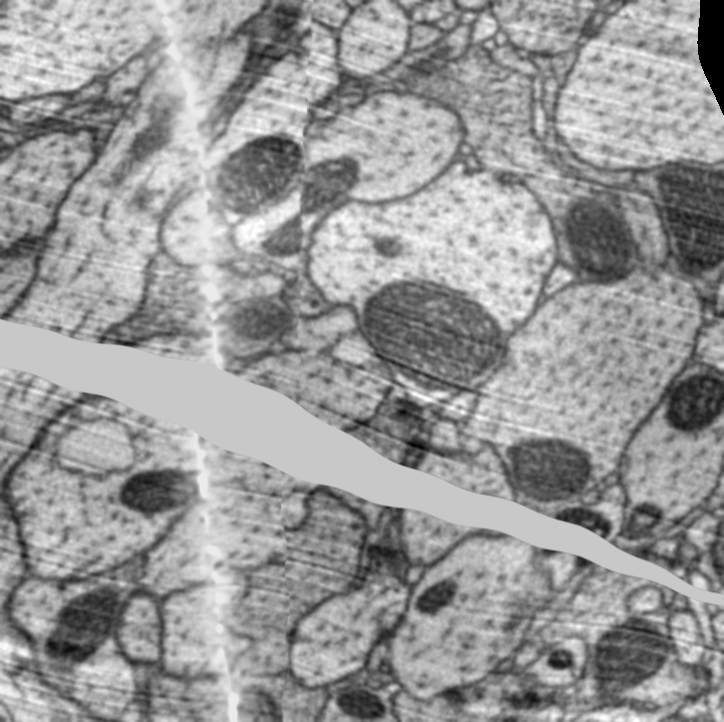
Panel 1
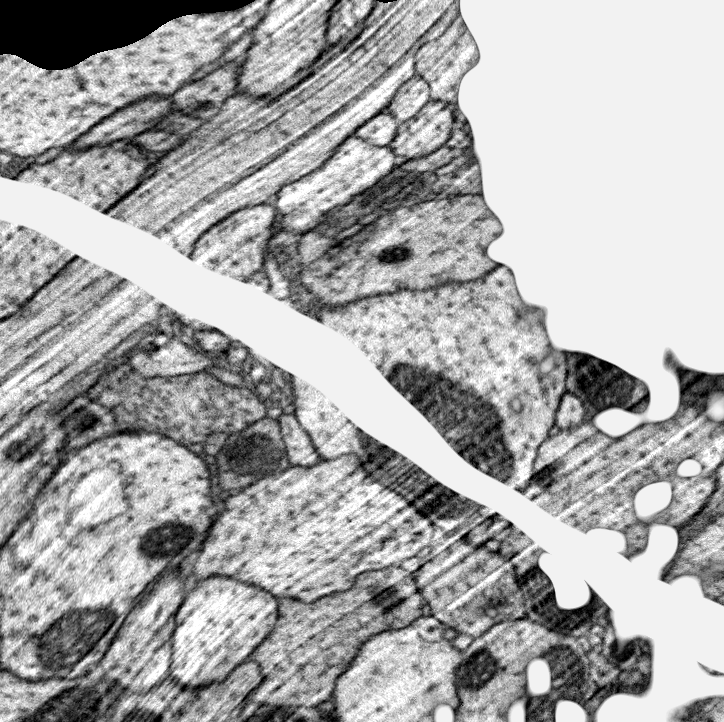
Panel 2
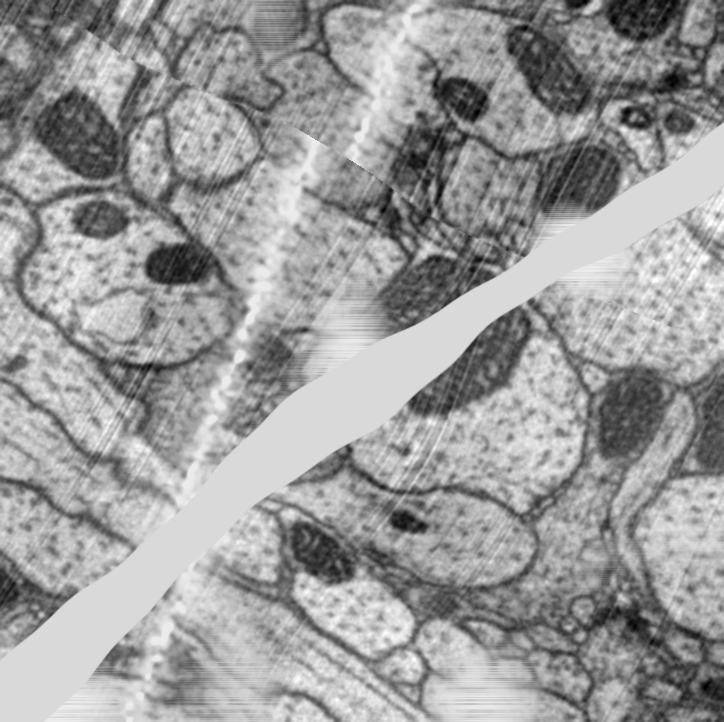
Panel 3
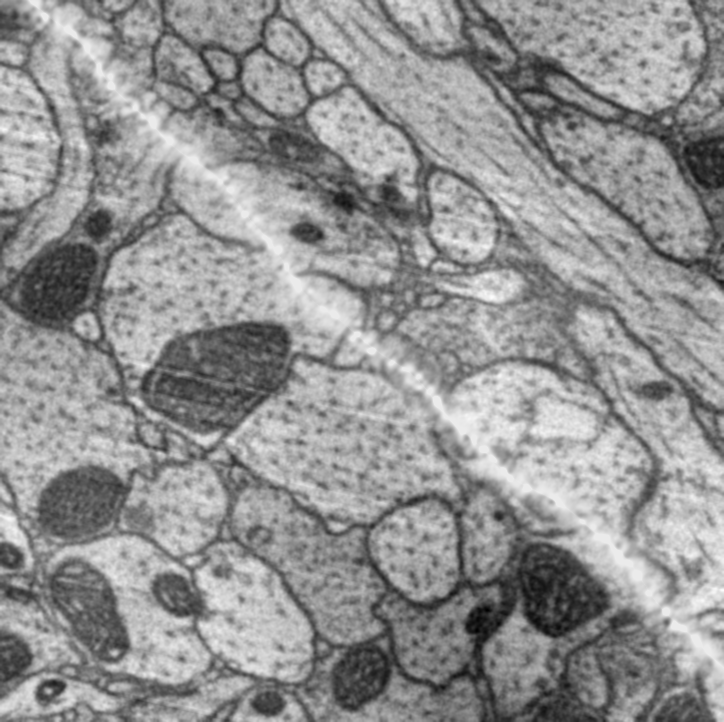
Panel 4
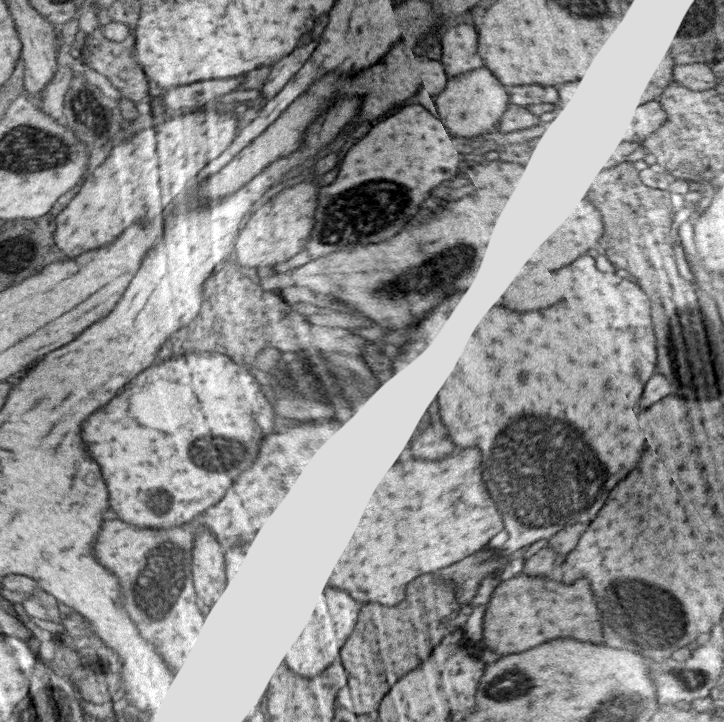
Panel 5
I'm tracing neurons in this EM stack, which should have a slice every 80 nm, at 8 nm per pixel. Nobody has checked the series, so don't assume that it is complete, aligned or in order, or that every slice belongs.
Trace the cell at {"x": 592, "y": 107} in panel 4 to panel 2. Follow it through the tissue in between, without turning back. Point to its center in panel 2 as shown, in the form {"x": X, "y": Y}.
{"x": 140, "y": 117}

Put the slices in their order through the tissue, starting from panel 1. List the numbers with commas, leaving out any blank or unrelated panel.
1, 5, 3, 4, 2

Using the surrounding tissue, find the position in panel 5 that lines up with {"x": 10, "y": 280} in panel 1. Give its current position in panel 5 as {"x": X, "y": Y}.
{"x": 110, "y": 278}

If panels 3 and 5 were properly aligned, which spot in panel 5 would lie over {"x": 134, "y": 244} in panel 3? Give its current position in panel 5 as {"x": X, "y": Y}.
{"x": 178, "y": 476}

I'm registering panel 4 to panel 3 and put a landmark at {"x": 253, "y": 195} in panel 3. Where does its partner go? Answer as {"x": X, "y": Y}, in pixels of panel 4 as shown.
{"x": 382, "y": 496}

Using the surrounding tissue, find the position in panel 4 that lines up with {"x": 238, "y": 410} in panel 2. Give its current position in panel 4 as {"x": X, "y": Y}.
{"x": 432, "y": 328}

